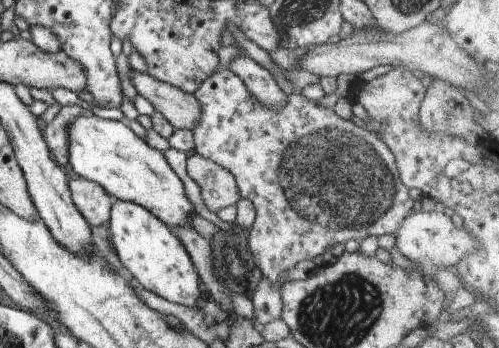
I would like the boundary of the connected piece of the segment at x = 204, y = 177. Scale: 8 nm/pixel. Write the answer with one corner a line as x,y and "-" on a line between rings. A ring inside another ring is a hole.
194,153
185,160
185,171
198,185
201,201
210,212
216,213
240,200
234,176
216,162

